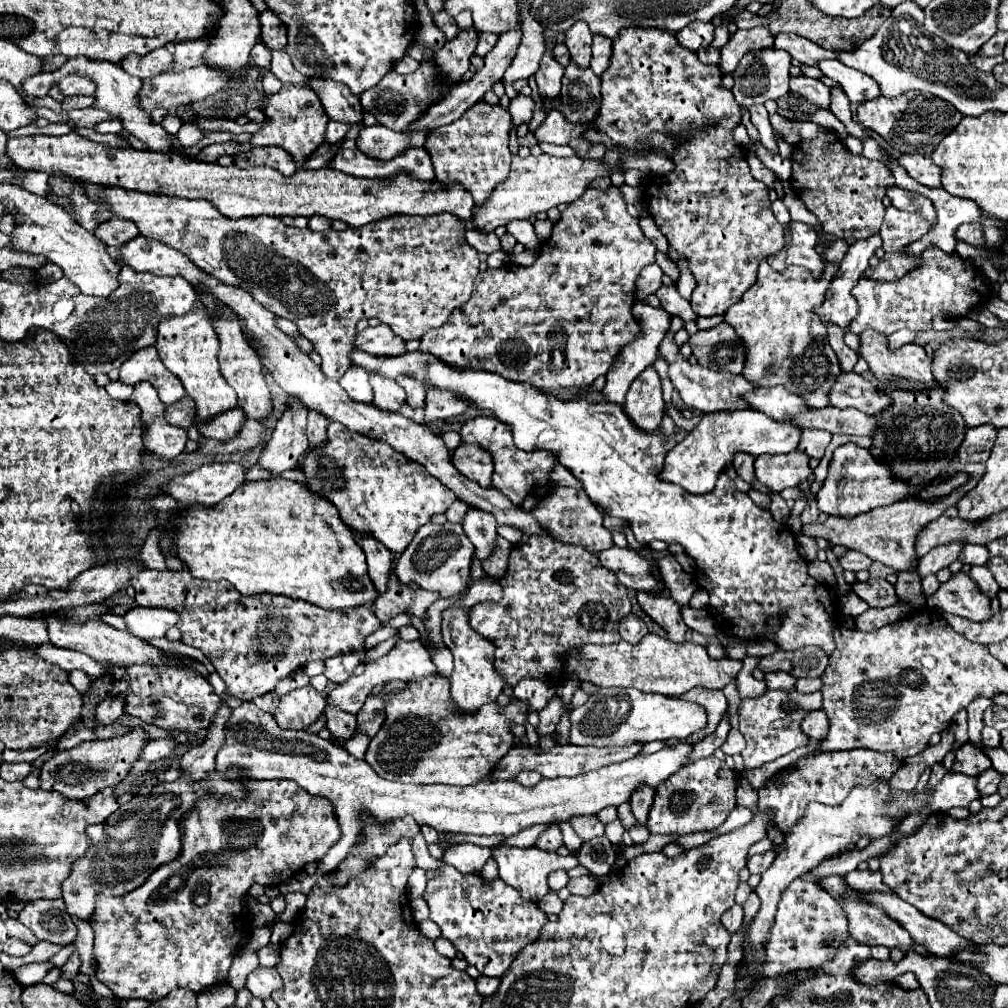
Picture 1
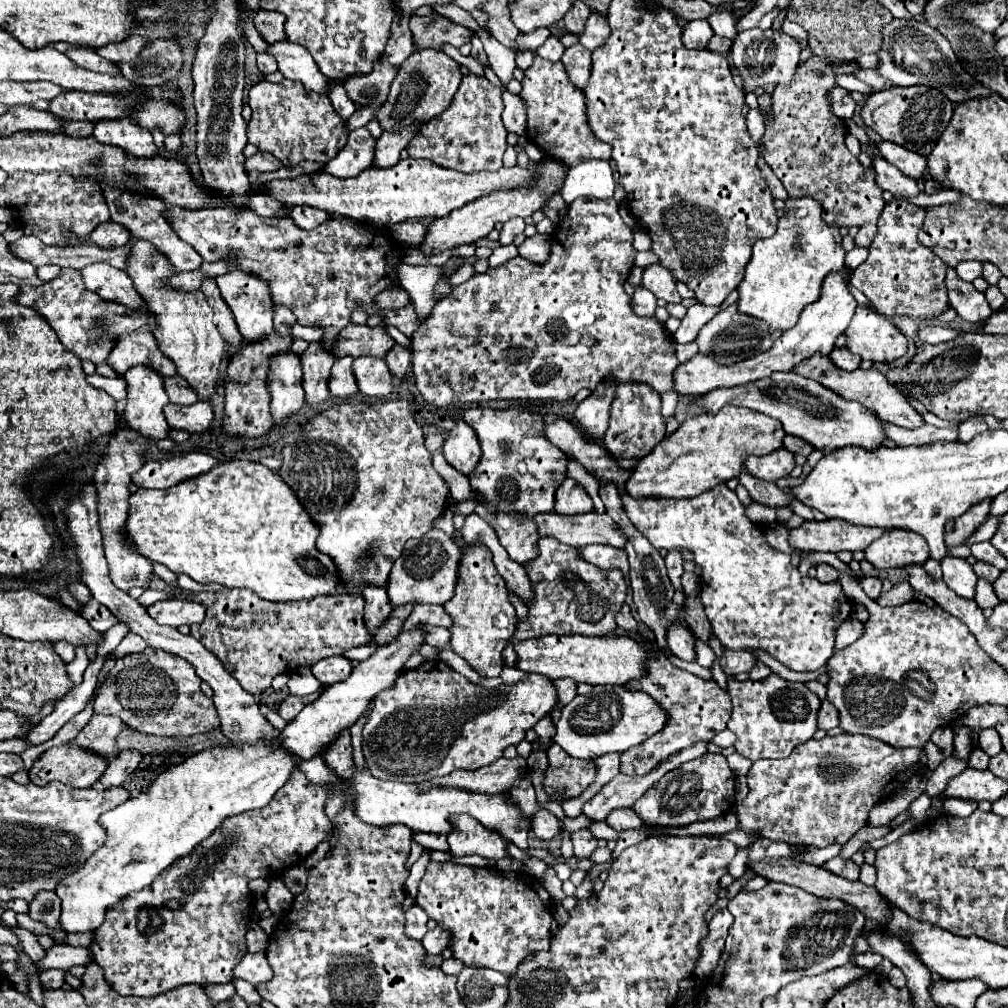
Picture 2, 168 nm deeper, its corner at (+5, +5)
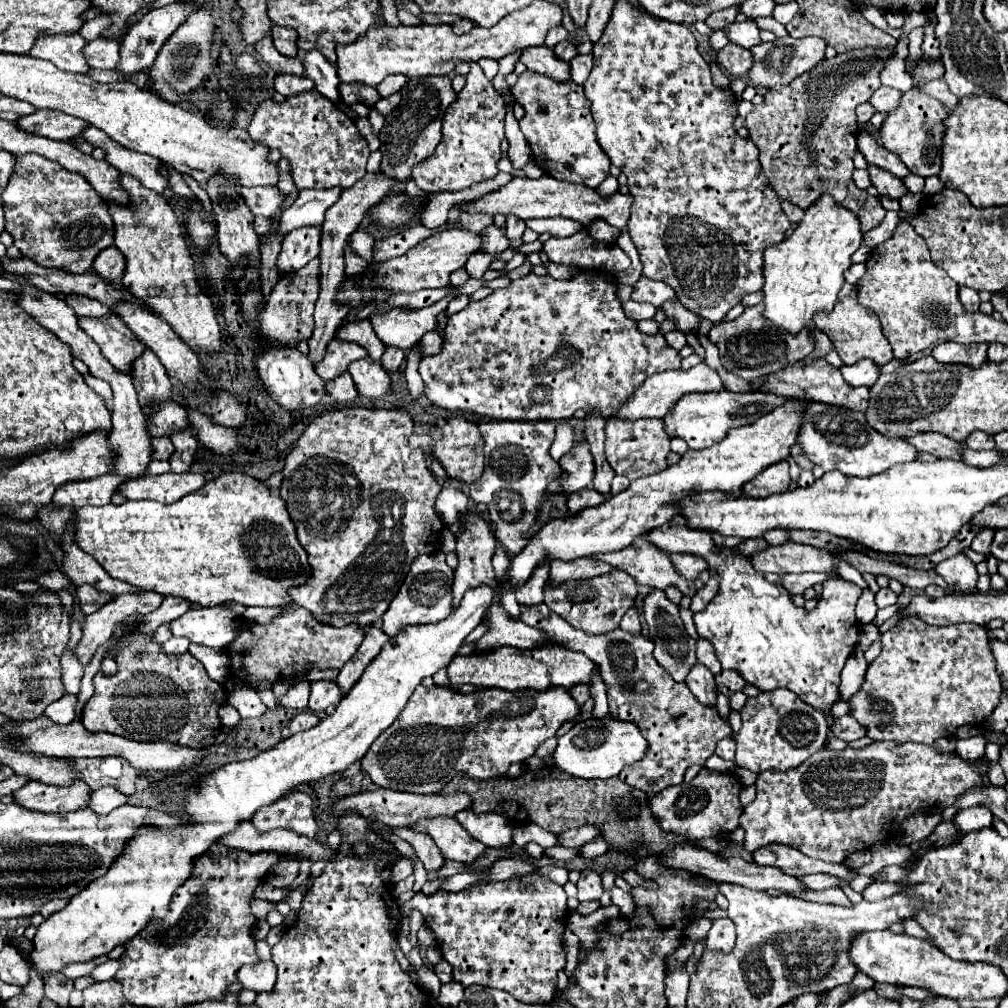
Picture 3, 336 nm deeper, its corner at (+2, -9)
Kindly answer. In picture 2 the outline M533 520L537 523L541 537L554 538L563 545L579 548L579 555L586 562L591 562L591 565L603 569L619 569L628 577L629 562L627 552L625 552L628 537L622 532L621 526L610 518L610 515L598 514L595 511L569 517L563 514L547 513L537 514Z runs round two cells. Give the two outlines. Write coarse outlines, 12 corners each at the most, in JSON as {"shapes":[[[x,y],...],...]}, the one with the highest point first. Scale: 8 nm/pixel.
{"shapes":[[[537,514],[541,537],[573,548],[598,544],[625,550],[610,515]],[[589,545],[579,555],[598,568],[629,575],[627,552],[608,545]]]}

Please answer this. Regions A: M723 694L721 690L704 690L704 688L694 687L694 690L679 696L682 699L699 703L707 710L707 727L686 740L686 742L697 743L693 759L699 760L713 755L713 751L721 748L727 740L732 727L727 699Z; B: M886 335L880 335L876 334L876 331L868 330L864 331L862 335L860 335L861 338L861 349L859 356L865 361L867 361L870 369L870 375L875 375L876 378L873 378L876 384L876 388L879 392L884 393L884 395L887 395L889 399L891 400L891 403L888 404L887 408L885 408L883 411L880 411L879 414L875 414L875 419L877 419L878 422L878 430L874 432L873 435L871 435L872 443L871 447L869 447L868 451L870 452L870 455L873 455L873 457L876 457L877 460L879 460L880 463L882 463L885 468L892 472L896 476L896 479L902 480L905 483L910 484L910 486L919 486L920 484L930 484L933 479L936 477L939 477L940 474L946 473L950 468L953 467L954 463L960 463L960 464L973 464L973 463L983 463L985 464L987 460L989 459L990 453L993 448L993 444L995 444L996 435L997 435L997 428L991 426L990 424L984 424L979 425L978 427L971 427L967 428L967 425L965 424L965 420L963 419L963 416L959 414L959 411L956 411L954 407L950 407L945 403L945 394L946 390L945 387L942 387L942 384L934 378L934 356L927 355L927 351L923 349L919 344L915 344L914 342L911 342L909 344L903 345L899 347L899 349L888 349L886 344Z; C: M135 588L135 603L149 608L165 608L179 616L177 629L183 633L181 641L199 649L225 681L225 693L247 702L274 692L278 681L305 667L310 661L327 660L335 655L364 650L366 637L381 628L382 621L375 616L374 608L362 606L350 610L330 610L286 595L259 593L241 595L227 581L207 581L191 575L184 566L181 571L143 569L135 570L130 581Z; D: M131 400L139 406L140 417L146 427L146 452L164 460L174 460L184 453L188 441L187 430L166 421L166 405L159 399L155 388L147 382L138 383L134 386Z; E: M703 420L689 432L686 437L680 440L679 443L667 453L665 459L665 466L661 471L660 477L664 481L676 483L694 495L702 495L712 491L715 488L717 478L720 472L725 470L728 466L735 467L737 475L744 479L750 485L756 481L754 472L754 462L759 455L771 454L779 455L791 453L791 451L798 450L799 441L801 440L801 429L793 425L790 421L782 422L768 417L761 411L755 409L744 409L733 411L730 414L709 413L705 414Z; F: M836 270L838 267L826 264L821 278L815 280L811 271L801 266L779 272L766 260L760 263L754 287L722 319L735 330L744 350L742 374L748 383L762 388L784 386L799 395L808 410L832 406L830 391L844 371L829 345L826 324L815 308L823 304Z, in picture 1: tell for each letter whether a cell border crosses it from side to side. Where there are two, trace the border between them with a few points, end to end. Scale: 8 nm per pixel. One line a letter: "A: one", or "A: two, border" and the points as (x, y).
A: two, border (727, 707), (723, 711), (716, 727), (696, 742)
B: two, border (967, 428), (965, 436), (956, 450), (957, 462)
C: one
D: one
E: two, border (756, 457), (746, 451), (737, 451), (733, 455), (732, 464)
F: one

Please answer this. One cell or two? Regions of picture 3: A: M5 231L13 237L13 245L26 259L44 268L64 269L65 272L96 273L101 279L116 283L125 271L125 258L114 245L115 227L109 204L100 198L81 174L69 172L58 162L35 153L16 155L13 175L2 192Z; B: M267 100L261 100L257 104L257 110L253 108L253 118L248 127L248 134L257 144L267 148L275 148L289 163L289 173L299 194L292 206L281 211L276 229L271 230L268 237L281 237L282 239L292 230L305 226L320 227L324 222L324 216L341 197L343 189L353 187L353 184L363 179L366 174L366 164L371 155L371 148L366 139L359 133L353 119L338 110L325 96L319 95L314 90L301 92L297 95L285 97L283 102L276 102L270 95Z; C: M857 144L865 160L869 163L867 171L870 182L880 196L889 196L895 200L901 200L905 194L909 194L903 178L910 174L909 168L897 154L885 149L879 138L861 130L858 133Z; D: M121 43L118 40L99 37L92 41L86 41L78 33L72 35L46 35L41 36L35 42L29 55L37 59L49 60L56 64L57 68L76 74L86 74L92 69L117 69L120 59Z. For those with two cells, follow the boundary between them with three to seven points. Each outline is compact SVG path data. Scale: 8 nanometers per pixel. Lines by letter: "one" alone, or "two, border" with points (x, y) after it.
A: two, border (114, 245), (108, 245), (95, 257), (91, 265), (91, 271)
B: two, border (342, 189), (339, 186), (331, 186), (325, 188), (304, 188), (300, 191)
C: two, border (869, 165), (872, 164), (887, 169), (902, 179)
D: two, border (87, 41), (82, 48), (82, 53), (86, 62), (92, 68)

